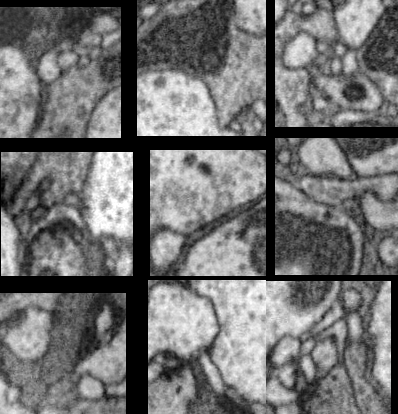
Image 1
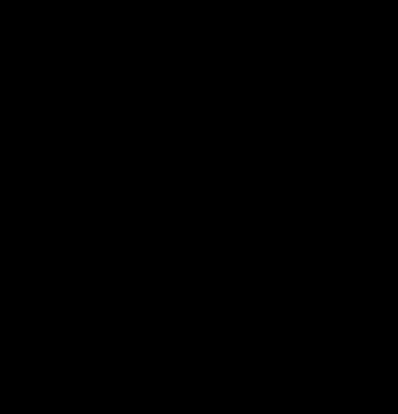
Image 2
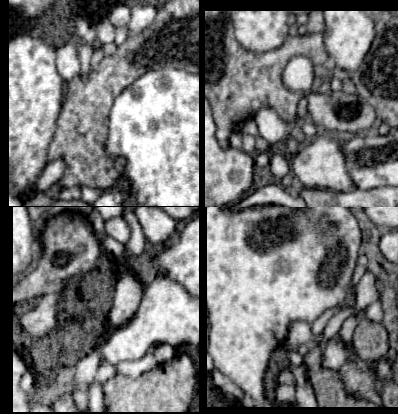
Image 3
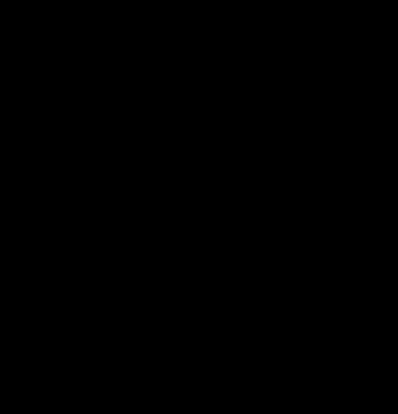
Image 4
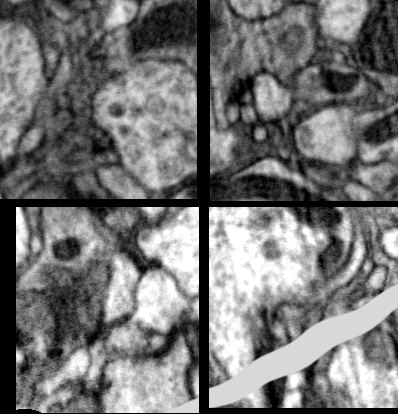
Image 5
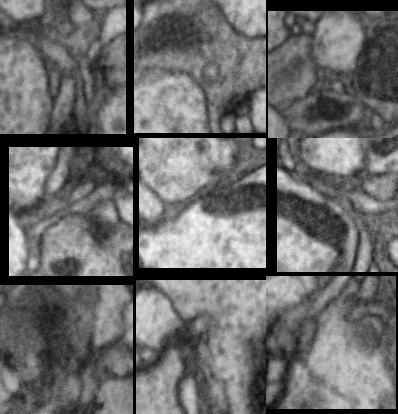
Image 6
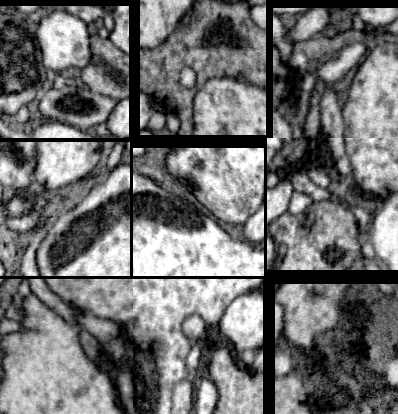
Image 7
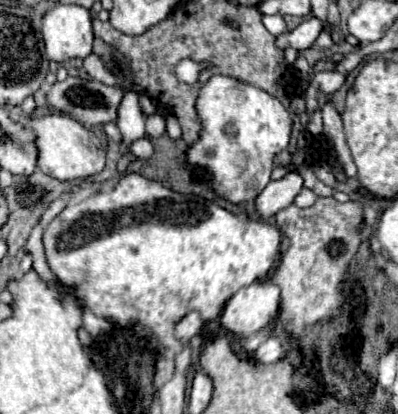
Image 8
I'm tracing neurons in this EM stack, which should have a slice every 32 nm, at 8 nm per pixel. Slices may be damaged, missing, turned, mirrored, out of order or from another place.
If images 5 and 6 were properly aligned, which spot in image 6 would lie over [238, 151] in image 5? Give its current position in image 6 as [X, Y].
[239, 158]

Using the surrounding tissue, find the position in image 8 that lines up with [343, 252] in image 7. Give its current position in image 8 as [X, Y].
[348, 243]

